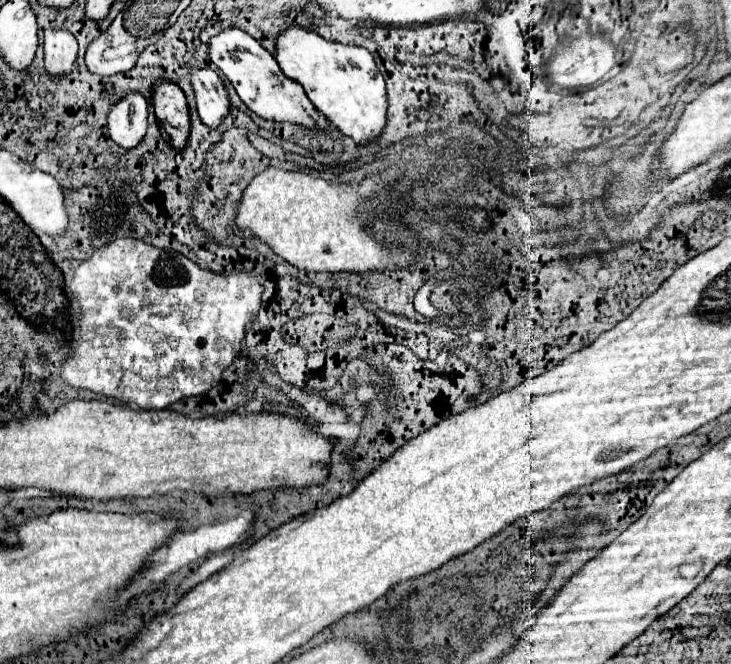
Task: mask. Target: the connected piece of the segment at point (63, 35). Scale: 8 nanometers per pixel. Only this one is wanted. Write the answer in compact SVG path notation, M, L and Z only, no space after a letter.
M45 31L45 73L51 79L63 79L73 71L77 59L77 41L69 31Z

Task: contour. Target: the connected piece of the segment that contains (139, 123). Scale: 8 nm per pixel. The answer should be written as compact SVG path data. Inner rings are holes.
M129 93L113 105L107 121L111 139L123 149L135 149L147 131L147 101L141 93Z

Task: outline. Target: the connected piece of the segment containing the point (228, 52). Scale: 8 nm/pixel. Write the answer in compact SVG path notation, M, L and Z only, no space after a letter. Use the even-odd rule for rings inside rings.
M237 27L221 31L221 35L217 35L209 41L209 57L211 57L211 63L229 77L229 81L235 87L241 101L255 115L269 119L269 121L297 123L307 129L323 129L323 131L329 129L327 117L315 109L315 105L305 95L303 87L297 81L289 79L281 71L277 59L267 49L263 49L259 45L259 41L255 41L249 33L245 33Z

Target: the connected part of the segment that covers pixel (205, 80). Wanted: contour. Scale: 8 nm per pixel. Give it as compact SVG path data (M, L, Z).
M211 69L193 71L193 91L197 99L197 111L201 121L209 129L217 129L229 115L231 103L223 79Z

